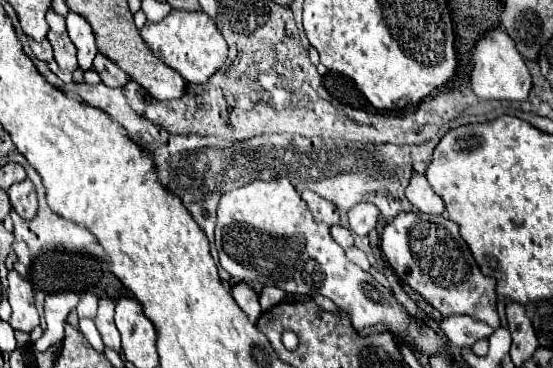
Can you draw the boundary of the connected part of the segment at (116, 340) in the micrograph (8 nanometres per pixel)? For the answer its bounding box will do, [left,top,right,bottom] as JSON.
[95,299,121,351]

